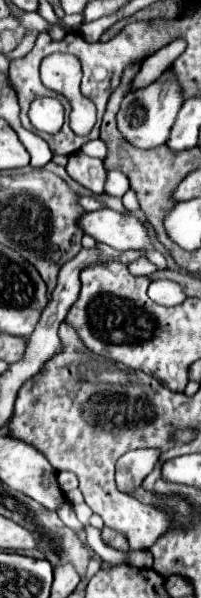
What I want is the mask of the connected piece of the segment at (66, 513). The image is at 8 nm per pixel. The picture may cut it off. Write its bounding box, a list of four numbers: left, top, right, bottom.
[58,500,84,532]

